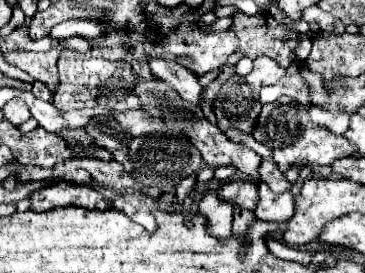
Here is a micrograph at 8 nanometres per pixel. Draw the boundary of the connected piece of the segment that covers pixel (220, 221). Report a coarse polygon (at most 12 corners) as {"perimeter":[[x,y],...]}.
{"perimeter":[[203,192],[199,210],[209,222],[209,232],[221,240],[231,236],[233,206]]}

